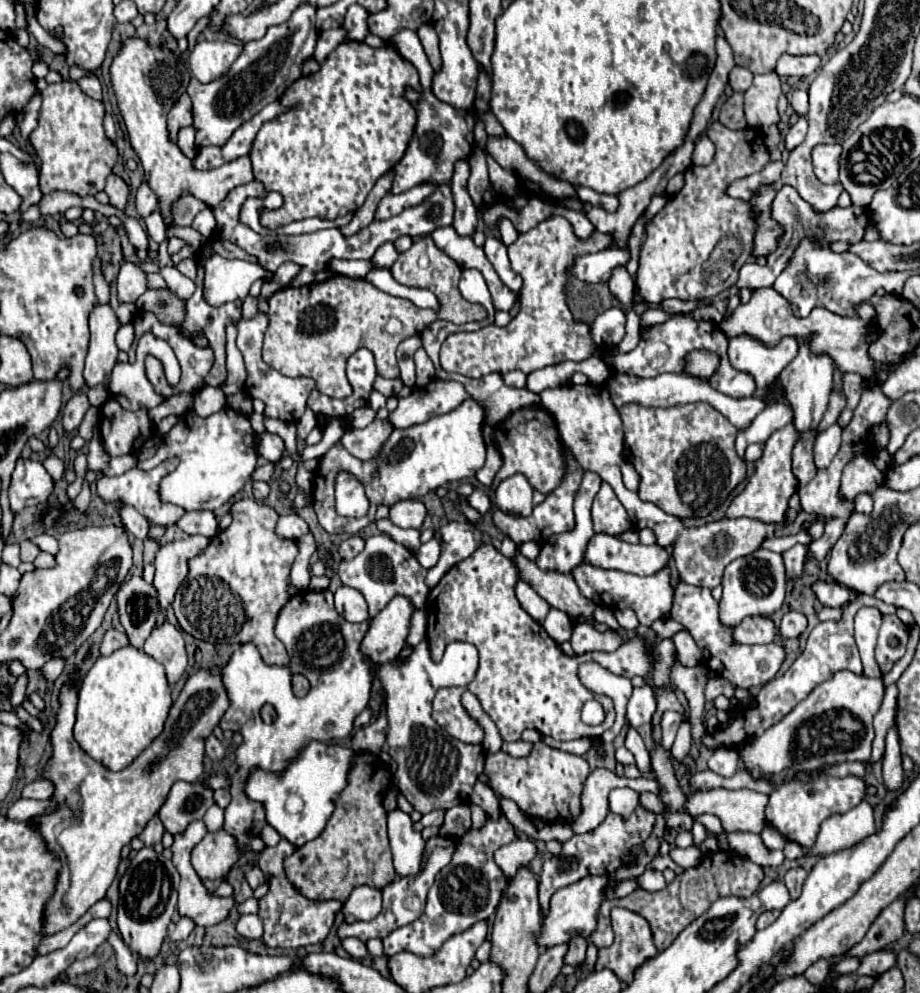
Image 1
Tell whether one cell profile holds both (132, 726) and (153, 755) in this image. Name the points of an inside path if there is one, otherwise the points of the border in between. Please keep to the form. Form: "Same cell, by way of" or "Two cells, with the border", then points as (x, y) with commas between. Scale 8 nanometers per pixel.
Two cells, with the border (83, 750), (92, 760), (99, 762), (99, 765), (104, 766), (104, 768), (111, 770), (113, 773), (125, 770), (163, 732), (174, 696)

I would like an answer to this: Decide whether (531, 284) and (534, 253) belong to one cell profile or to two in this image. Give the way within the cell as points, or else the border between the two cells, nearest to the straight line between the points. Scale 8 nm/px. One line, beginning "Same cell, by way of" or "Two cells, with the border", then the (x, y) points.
Same cell, by way of (531, 267)

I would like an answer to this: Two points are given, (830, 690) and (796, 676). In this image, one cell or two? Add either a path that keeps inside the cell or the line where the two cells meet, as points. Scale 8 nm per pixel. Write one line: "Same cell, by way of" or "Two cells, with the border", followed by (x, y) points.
Two cells, with the border (795, 706), (802, 702), (802, 700), (805, 700), (817, 685), (825, 682), (826, 678), (834, 677), (835, 673), (844, 670), (852, 673)

